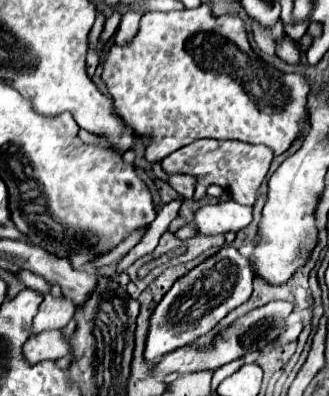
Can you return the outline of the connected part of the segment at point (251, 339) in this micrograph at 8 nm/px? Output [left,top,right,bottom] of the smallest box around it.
[150,302,292,376]

